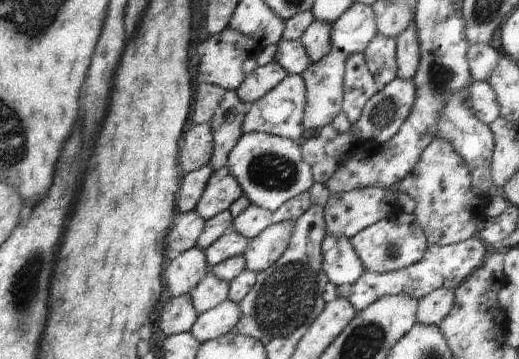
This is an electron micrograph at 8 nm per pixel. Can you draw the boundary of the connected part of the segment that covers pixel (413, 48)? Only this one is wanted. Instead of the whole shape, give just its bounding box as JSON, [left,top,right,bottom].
[397,23,419,80]

